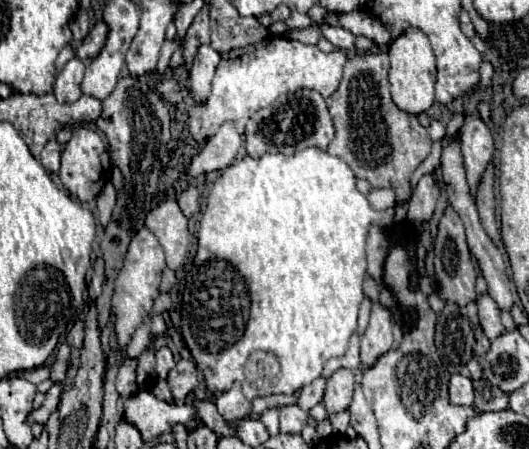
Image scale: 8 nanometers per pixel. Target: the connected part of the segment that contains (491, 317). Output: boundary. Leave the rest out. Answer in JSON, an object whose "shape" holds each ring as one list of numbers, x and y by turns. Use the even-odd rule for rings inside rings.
{"shape":[[482,294,482,296,478,296,476,306,478,306,478,318,480,318,480,324,482,324,484,334,490,340,494,340,496,336,500,336,504,332,504,326,500,322,498,304,490,298,490,294]]}

